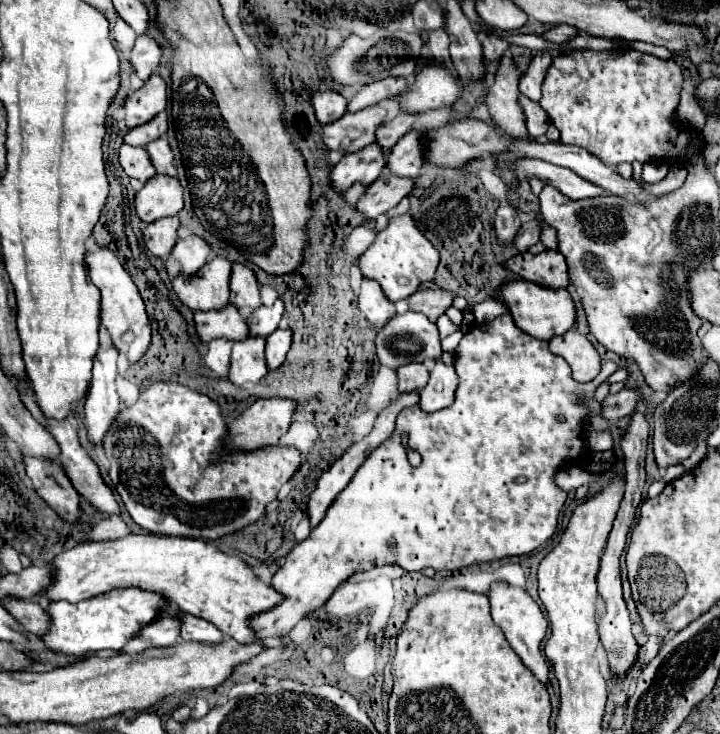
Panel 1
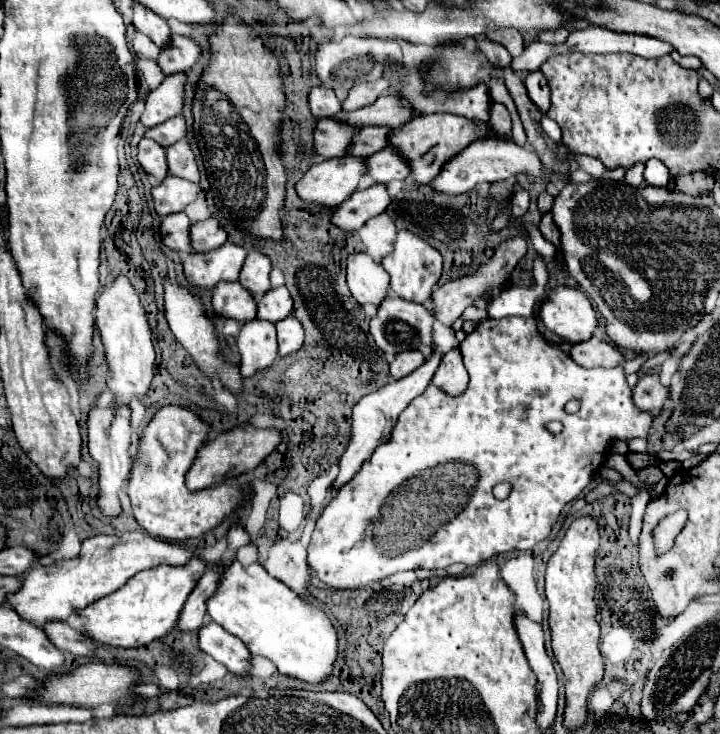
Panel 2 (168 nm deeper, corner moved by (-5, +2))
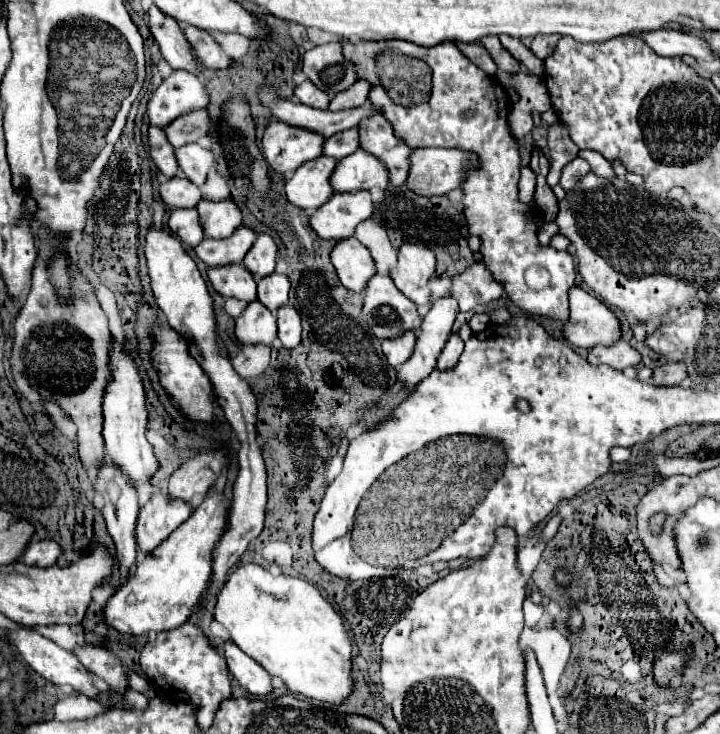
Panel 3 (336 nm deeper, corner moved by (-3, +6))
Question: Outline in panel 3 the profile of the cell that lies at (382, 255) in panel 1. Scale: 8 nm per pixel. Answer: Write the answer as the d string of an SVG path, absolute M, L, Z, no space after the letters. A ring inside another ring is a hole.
M404 242L398 248L398 262L390 268L390 278L394 280L396 288L404 292L414 304L428 304L430 302L430 288L428 280L436 270L436 254L422 244Z

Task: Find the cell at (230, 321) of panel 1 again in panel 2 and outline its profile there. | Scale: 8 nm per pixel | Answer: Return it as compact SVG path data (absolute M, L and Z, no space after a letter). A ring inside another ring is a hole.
M218 284L218 288L214 288L212 292L212 304L216 314L234 318L238 322L248 322L256 316L256 300L240 284Z

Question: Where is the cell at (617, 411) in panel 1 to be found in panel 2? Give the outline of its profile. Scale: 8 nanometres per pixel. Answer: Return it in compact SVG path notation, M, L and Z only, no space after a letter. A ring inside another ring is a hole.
M646 374L634 388L634 402L638 408L648 412L660 412L664 400L670 396L668 388L662 386L658 374Z

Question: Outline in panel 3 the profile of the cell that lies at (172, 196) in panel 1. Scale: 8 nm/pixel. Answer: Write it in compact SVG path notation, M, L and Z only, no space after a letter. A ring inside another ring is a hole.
M176 174L168 182L160 184L160 198L170 208L196 208L200 202L200 190L188 178Z

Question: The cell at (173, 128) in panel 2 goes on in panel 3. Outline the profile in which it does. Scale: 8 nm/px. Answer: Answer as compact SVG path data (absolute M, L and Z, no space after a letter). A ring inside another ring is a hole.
M192 110L182 114L180 118L172 120L172 124L168 124L164 128L168 142L174 148L180 148L184 144L196 142L198 138L208 134L208 112L206 110Z

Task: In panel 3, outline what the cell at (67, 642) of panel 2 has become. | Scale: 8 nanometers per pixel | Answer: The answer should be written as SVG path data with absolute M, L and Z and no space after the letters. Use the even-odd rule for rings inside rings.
M86 644L86 646L78 646L74 650L76 658L90 670L94 672L96 676L100 676L102 680L108 682L108 686L116 692L126 692L128 688L128 678L126 678L126 668L124 664L110 656L104 648L100 646L92 646L92 644Z

